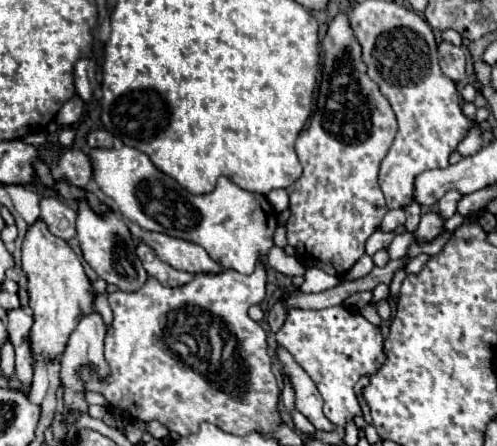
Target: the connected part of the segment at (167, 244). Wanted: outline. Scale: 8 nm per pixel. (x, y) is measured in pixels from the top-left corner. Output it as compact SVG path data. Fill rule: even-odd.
M143 231L141 241L147 243L149 247L155 249L157 257L167 261L169 265L173 265L179 271L187 271L187 273L221 273L223 267L213 261L207 251L203 247L199 247L197 243L191 241L183 241L183 239L175 239L163 233L153 233L153 231Z

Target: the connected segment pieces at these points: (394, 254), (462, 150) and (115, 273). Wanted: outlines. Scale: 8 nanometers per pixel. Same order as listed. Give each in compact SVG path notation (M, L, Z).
M405 233L405 235L397 235L393 239L393 243L387 247L387 253L391 259L401 259L403 255L407 255L409 247L413 243L413 235L411 233Z
M473 127L469 135L457 145L457 153L461 157L469 157L469 155L475 155L479 149L481 149L481 131L479 127Z
M79 201L79 217L77 217L77 239L83 251L85 261L95 269L95 273L107 281L117 285L125 293L139 291L147 281L147 271L143 269L139 257L135 255L135 243L127 229L127 221L115 213L97 215L83 201Z

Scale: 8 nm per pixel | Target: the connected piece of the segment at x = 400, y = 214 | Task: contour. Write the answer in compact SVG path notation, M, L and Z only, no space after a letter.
M403 209L387 211L383 217L383 223L381 223L381 231L393 231L399 225L405 225L405 211Z

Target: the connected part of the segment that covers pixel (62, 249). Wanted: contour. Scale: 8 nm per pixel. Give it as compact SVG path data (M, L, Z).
M37 219L27 229L23 241L23 271L27 273L29 305L33 309L35 319L29 333L31 349L33 353L43 353L45 359L55 359L63 353L65 343L73 327L77 327L81 315L95 309L93 307L95 293L91 293L91 283L69 243L49 233L43 219Z

